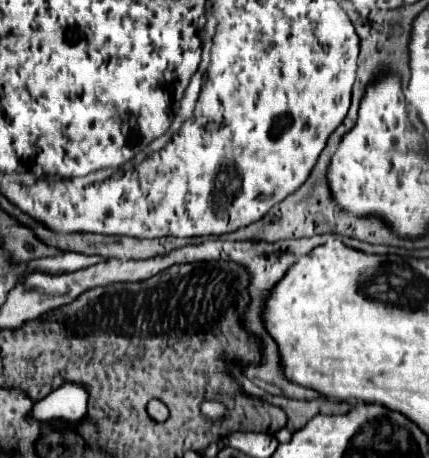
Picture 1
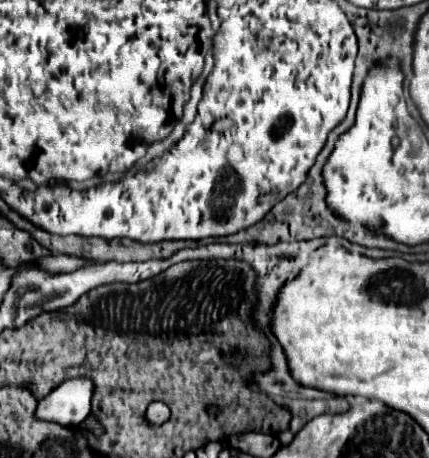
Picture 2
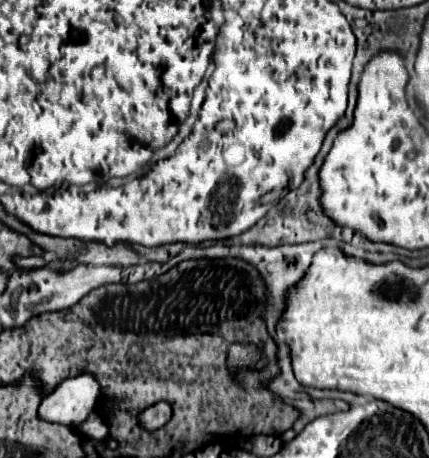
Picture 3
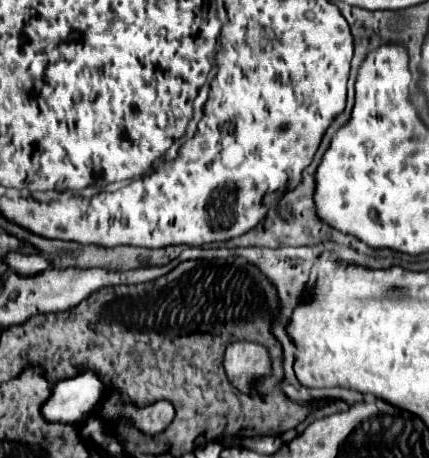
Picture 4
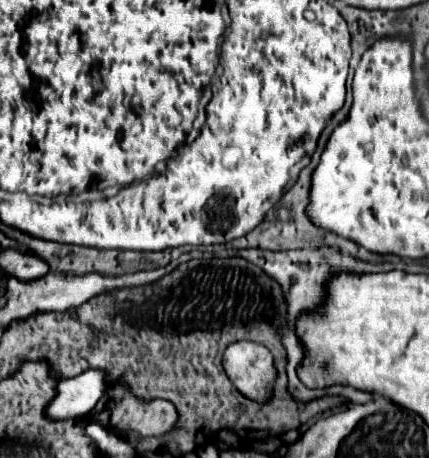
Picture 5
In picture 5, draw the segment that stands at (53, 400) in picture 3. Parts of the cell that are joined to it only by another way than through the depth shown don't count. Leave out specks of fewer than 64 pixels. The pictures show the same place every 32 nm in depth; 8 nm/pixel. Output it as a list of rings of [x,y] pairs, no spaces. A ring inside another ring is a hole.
[[[86,370],[74,378],[60,380],[56,396],[48,404],[46,416],[50,420],[78,420],[90,414],[106,390],[104,372]]]

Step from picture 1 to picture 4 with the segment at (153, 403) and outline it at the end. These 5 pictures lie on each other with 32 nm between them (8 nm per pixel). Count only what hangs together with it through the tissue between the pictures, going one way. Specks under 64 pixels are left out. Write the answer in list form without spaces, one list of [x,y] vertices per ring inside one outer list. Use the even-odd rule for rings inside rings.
[[[154,402],[144,408],[132,406],[132,422],[138,430],[148,436],[162,432],[174,418],[174,408],[170,402]]]

